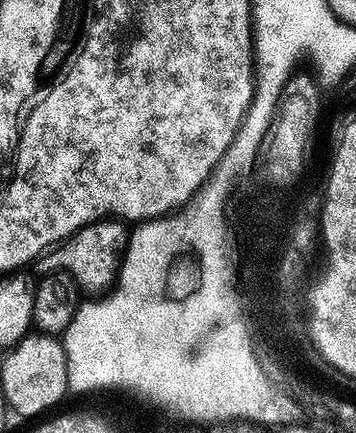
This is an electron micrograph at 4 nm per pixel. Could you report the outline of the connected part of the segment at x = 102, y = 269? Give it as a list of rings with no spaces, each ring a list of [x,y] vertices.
[[[119,219],[97,220],[94,224],[87,224],[85,228],[79,228],[73,236],[39,257],[38,265],[40,264],[41,268],[39,271],[44,274],[66,271],[74,277],[81,289],[88,291],[89,288],[92,291],[89,293],[99,293],[115,281],[116,274],[120,271],[124,250],[128,247],[129,235],[129,229]]]

